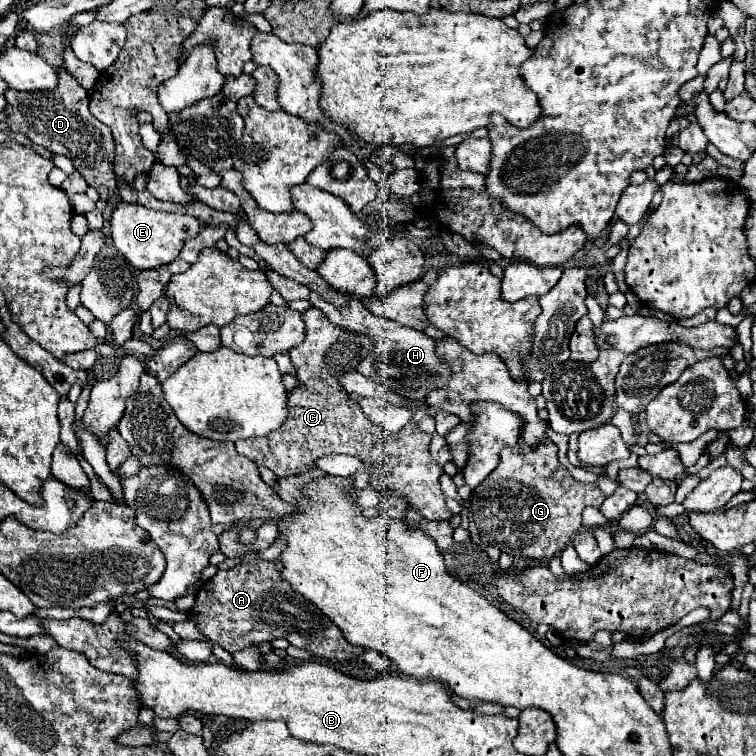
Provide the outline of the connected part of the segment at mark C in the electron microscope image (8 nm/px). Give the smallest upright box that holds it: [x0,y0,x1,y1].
[236,306,452,520]

